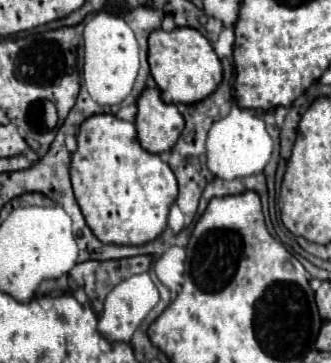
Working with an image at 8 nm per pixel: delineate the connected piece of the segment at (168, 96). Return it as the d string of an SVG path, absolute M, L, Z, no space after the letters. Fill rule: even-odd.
M175 28L171 32L153 30L149 36L149 66L155 78L161 98L167 104L193 104L209 94L223 80L223 66L217 58L211 42L195 28Z

